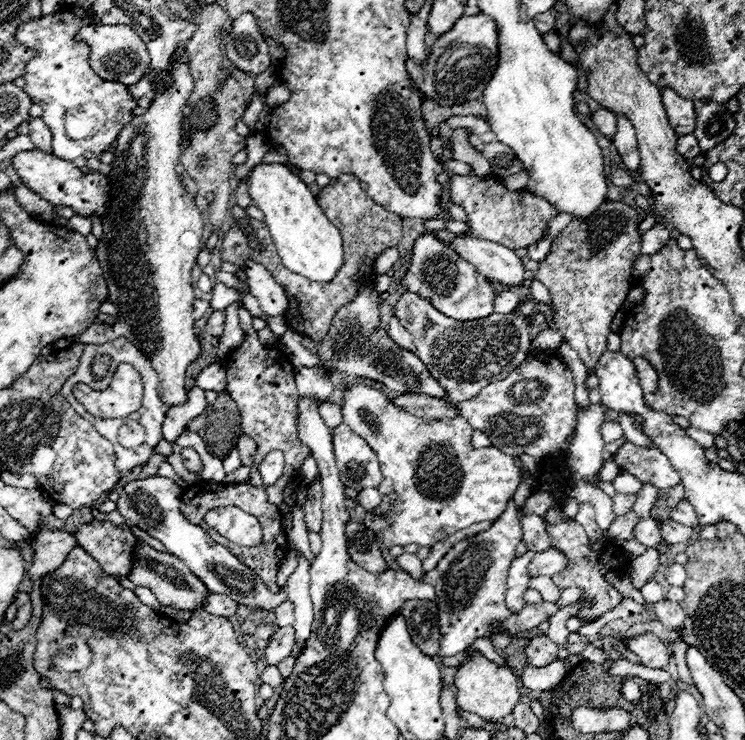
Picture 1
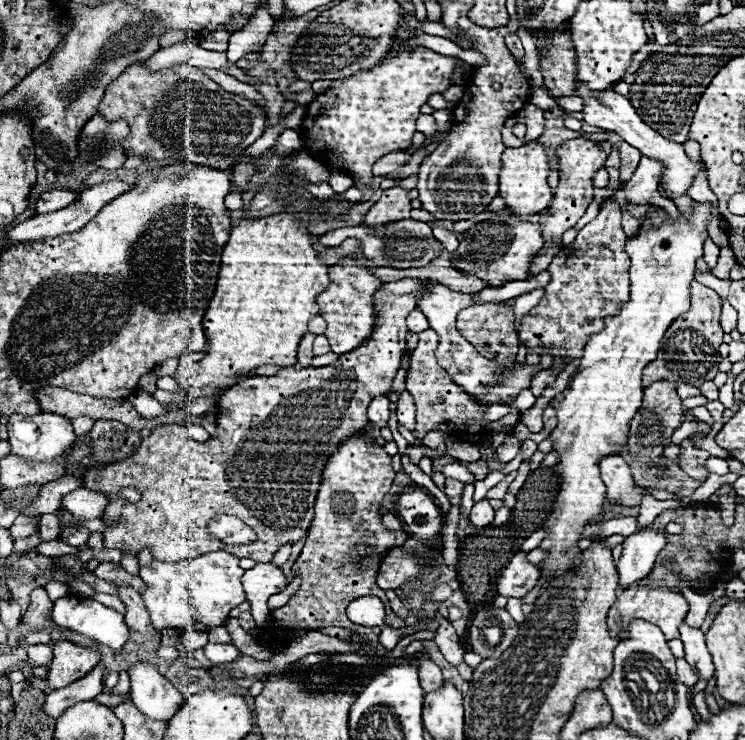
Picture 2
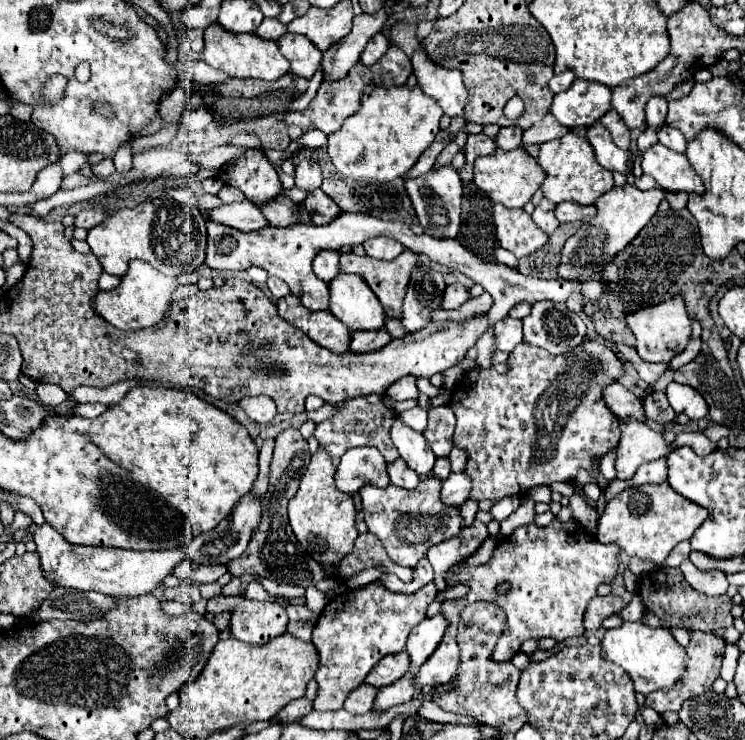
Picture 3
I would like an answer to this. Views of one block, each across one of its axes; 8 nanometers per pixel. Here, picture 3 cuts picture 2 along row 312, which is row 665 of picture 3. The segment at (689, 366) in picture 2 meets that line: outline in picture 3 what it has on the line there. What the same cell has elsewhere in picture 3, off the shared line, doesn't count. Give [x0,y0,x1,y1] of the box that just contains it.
[646,630,724,714]

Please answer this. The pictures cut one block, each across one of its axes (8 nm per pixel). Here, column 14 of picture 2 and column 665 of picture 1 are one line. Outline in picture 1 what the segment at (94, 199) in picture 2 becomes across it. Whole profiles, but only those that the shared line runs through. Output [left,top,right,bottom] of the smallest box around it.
[642,224,670,254]

